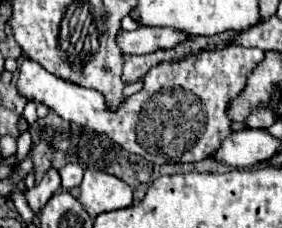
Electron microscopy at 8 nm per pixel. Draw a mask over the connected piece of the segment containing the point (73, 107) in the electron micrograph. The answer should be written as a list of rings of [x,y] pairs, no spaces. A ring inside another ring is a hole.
[[[232,44],[220,52],[200,52],[180,62],[158,64],[144,76],[142,90],[128,96],[116,110],[106,106],[106,100],[98,90],[64,82],[34,60],[22,62],[18,88],[26,98],[44,102],[60,118],[86,126],[98,134],[106,134],[130,154],[142,156],[152,164],[200,162],[212,156],[222,140],[230,136],[232,120],[226,116],[228,102],[242,92],[248,74],[262,58],[264,52],[258,48],[238,48]],[[138,120],[140,144],[136,138]]]

